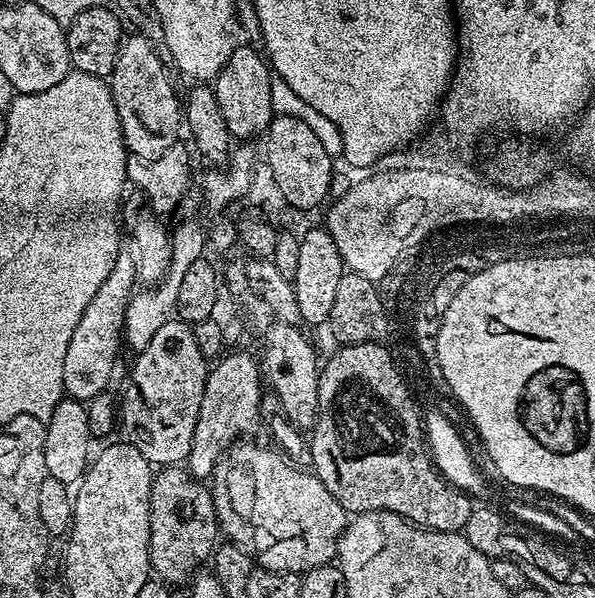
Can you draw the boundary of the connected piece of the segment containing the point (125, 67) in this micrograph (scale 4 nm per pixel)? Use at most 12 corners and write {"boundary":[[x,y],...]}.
{"boundary":[[142,36],[108,77],[127,153],[160,158],[184,128],[180,96]]}

